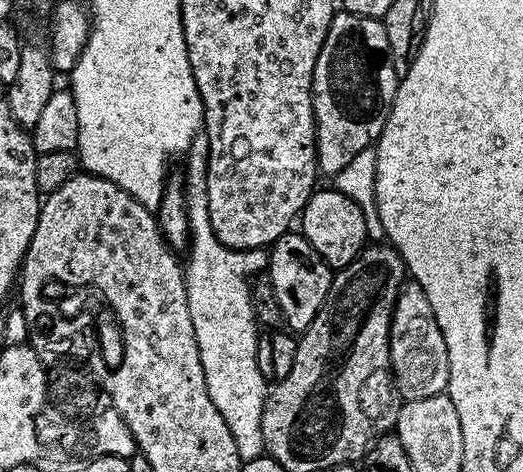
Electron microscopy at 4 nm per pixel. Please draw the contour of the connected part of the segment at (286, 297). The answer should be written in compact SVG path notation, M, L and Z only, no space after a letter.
M297 230L283 233L271 245L268 253L267 275L271 286L275 286L275 298L279 298L279 306L283 310L286 325L294 333L305 332L307 326L311 326L315 314L319 314L319 310L327 298L327 290L331 286L334 273L326 264L325 259L311 246L311 242L307 242L307 238Z

